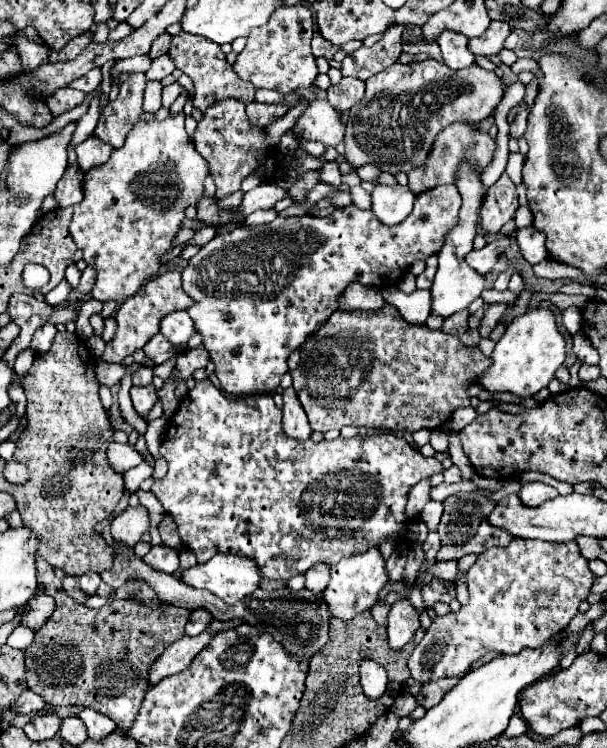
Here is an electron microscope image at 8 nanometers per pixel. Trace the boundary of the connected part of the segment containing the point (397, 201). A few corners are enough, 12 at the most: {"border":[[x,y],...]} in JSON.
{"border":[[380,186],[372,212],[382,224],[398,224],[410,212],[408,186]]}

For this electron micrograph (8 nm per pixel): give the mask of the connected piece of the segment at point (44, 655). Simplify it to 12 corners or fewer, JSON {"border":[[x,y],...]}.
{"border":[[36,556],[54,614],[26,648],[28,688],[126,732],[150,664],[190,610],[74,604]]}

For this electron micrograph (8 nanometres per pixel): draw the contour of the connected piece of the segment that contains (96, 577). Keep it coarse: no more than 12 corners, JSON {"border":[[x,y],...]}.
{"border":[[98,572],[80,576],[80,586],[86,594],[96,594],[100,584]]}

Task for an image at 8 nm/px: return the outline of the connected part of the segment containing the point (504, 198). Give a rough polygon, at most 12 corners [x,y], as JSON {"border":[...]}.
{"border":[[504,172],[484,198],[482,230],[496,234],[514,218],[518,194]]}

